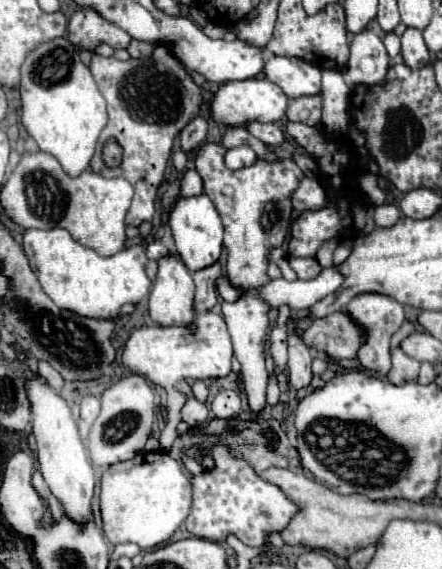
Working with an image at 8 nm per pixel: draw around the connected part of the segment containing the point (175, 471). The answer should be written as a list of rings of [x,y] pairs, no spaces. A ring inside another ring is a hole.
[[[139,452],[135,458],[127,462],[119,462],[109,466],[101,474],[101,516],[103,516],[103,530],[111,544],[121,542],[135,542],[141,550],[151,550],[161,542],[169,540],[171,534],[181,526],[185,516],[191,508],[191,484],[189,476],[181,462],[173,460],[167,452]]]

